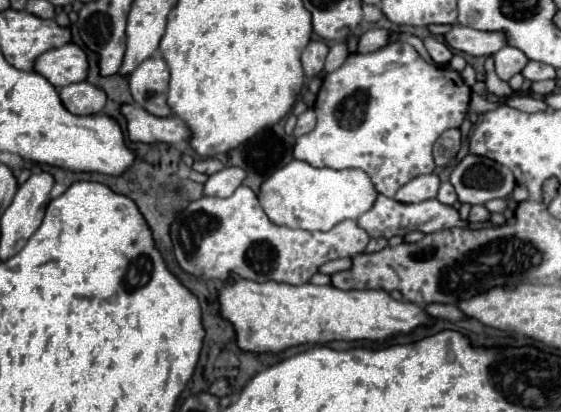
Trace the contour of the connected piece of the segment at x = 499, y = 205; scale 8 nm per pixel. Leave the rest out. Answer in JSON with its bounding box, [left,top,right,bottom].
[486,199,516,213]

